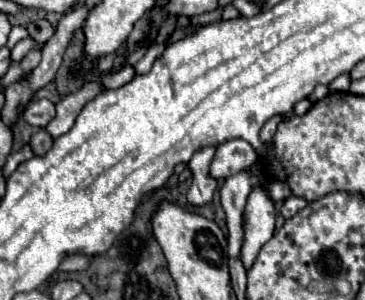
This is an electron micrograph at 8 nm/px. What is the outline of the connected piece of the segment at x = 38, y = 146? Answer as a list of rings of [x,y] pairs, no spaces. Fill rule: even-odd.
[[[40,130],[40,132],[36,132],[34,136],[32,136],[32,140],[30,140],[30,146],[32,146],[32,150],[34,150],[34,154],[44,154],[50,146],[52,146],[52,138],[48,138],[48,134],[44,132],[44,130]]]

